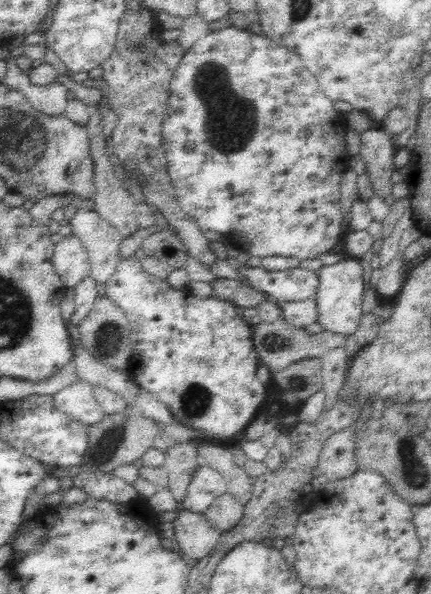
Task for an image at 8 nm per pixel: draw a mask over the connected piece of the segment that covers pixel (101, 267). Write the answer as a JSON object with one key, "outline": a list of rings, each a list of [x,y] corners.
{"outline":[[[79,209],[69,221],[69,229],[78,236],[90,260],[90,275],[97,282],[107,282],[119,262],[124,236],[94,209]]]}

